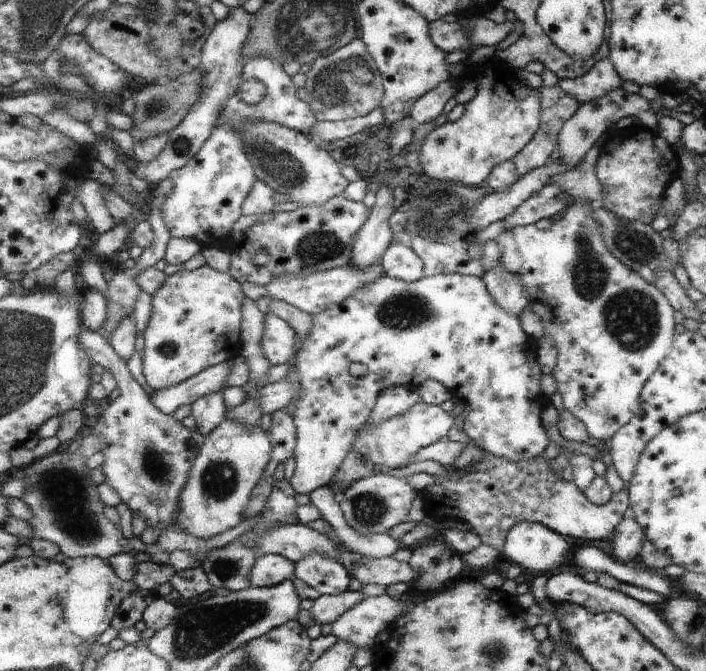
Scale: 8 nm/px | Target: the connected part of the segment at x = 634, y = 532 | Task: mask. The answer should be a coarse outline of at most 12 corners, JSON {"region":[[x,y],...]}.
{"region":[[623,519],[612,541],[619,562],[642,554],[646,532],[637,519]]}

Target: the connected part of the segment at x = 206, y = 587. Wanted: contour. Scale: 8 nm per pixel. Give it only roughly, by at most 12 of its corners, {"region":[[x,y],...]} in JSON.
{"region":[[202,566],[175,571],[168,582],[187,600],[214,589]]}

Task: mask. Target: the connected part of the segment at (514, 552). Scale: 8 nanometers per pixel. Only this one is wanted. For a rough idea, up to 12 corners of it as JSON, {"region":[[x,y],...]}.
{"region":[[543,523],[510,530],[503,557],[533,572],[571,564],[573,548]]}

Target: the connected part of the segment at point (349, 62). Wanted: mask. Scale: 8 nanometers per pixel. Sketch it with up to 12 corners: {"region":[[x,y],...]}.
{"region":[[361,37],[317,58],[304,101],[319,121],[366,117],[384,80]]}

